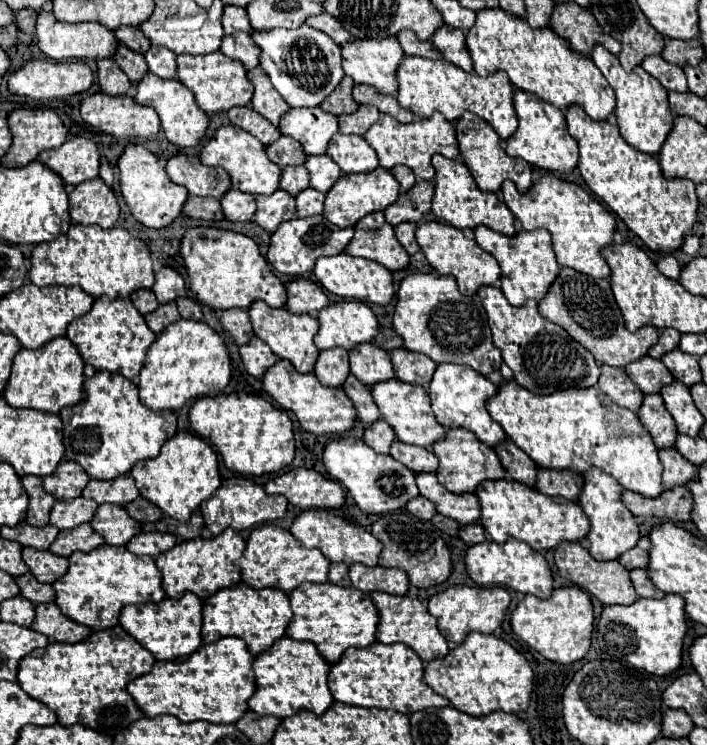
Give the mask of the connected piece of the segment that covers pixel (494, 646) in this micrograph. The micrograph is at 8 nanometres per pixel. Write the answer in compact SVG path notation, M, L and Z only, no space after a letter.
M471 632L465 642L445 658L429 662L425 678L437 694L453 704L453 708L471 716L487 716L497 710L523 712L527 710L533 692L533 670L527 658L505 640L481 632Z

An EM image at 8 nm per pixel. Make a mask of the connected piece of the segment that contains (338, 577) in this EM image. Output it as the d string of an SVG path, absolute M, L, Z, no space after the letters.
M331 564L329 582L337 584L337 586L351 586L351 582L349 582L349 566L345 566L345 564Z

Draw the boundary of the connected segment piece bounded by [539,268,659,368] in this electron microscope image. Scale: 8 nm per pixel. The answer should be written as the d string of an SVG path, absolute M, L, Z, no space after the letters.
M561 268L547 296L539 302L539 312L549 322L559 324L563 330L567 330L571 338L575 338L595 356L597 362L615 368L625 368L627 364L647 356L649 346L653 346L653 342L657 342L659 338L659 332L653 326L643 326L637 332L629 332L625 328L623 314L613 298L609 280L579 274L573 268Z

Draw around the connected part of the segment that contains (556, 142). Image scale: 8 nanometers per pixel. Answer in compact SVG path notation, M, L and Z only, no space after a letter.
M521 90L515 92L513 100L515 100L517 116L519 116L519 128L505 142L505 152L511 158L521 158L521 160L525 160L531 166L537 166L541 170L569 174L577 166L579 150L577 150L577 142L567 132L567 122L565 122L563 110L559 110L551 104L545 104L537 96L521 92Z

